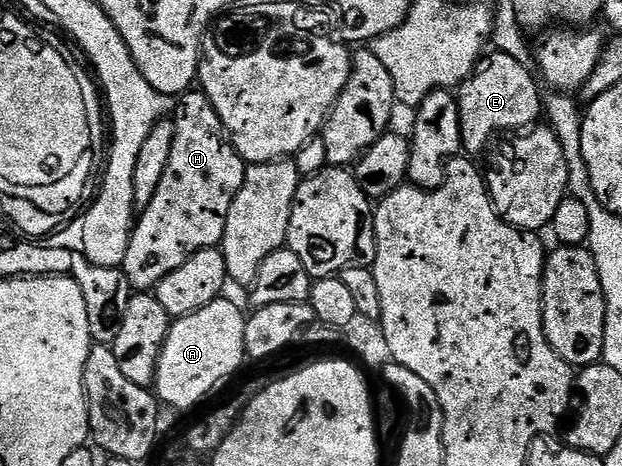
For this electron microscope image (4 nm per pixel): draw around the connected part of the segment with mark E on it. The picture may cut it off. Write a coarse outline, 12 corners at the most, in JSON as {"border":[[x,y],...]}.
{"border":[[505,51],[480,60],[457,95],[461,146],[532,128],[543,91]]}

